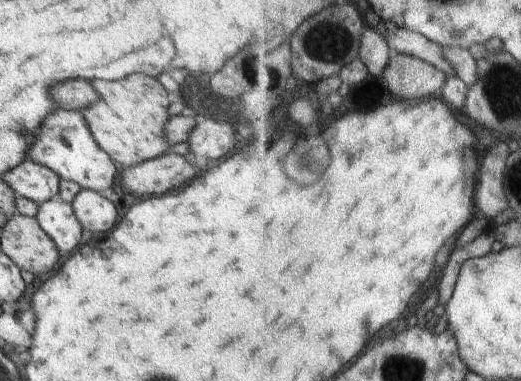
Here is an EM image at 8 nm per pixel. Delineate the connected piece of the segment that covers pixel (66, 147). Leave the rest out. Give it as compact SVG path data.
M55 108L43 120L43 123L39 125L37 136L34 137L34 143L30 145L26 157L30 158L30 160L34 161L36 164L50 169L61 179L74 181L81 189L93 190L96 192L105 191L105 189L112 187L113 179L115 179L115 175L117 175L117 169L111 162L112 158L96 144L82 113L80 111L68 110L65 108Z

